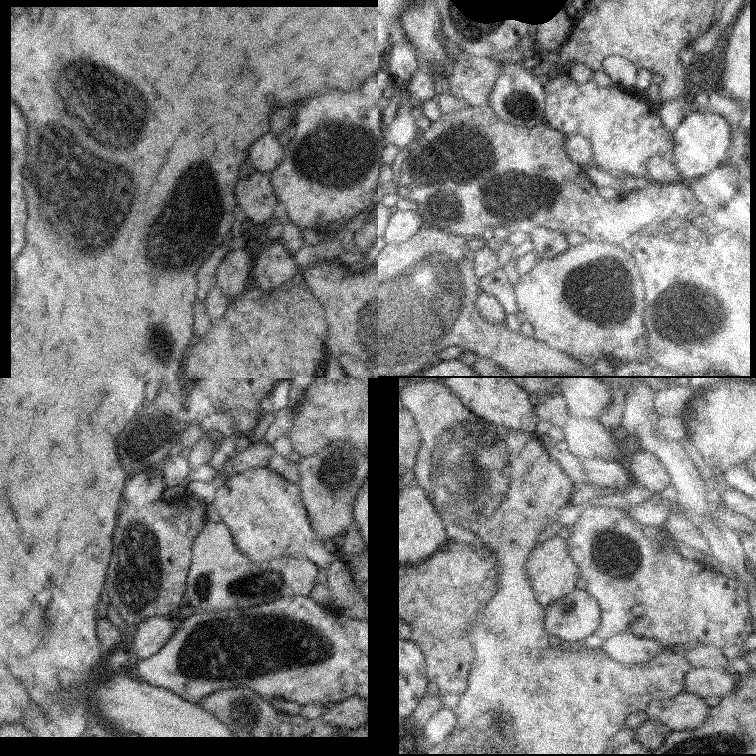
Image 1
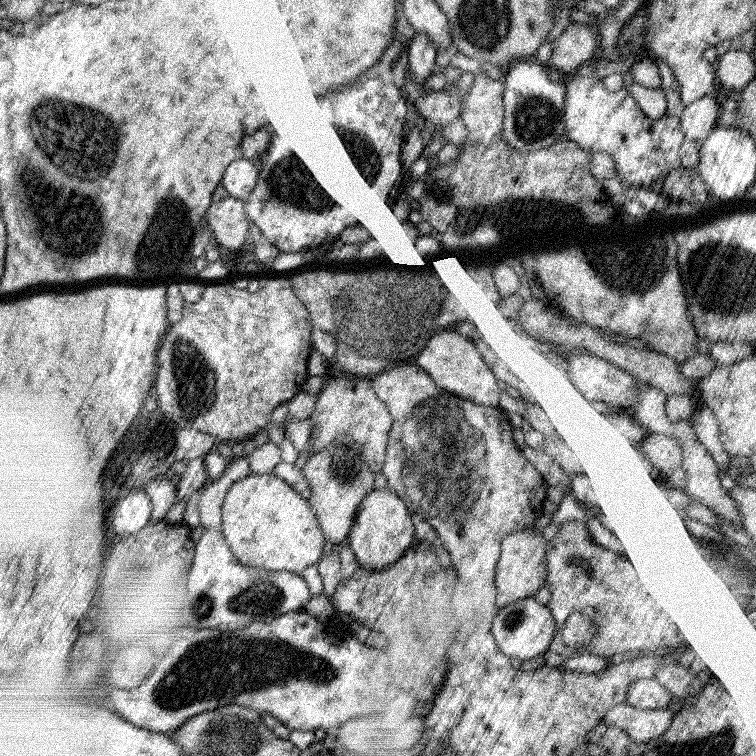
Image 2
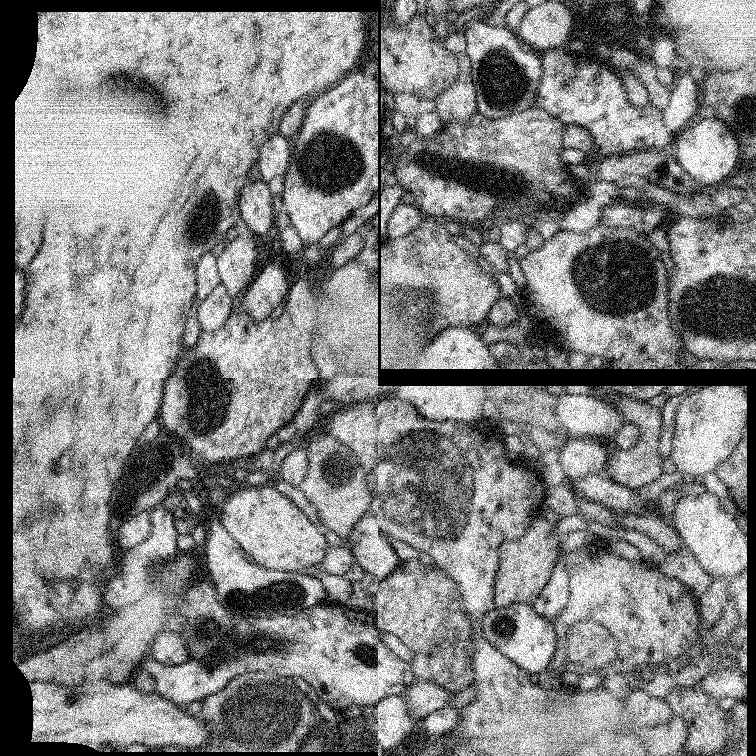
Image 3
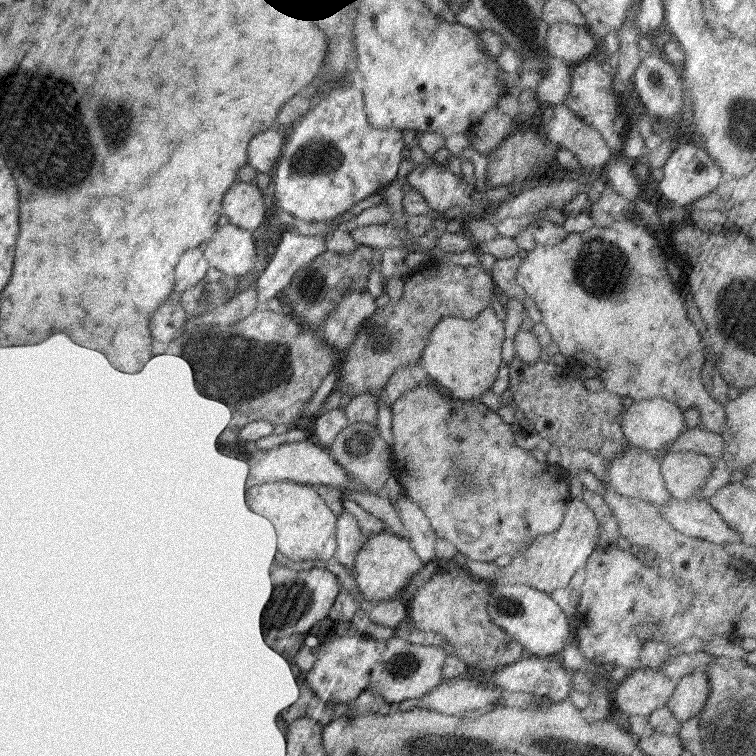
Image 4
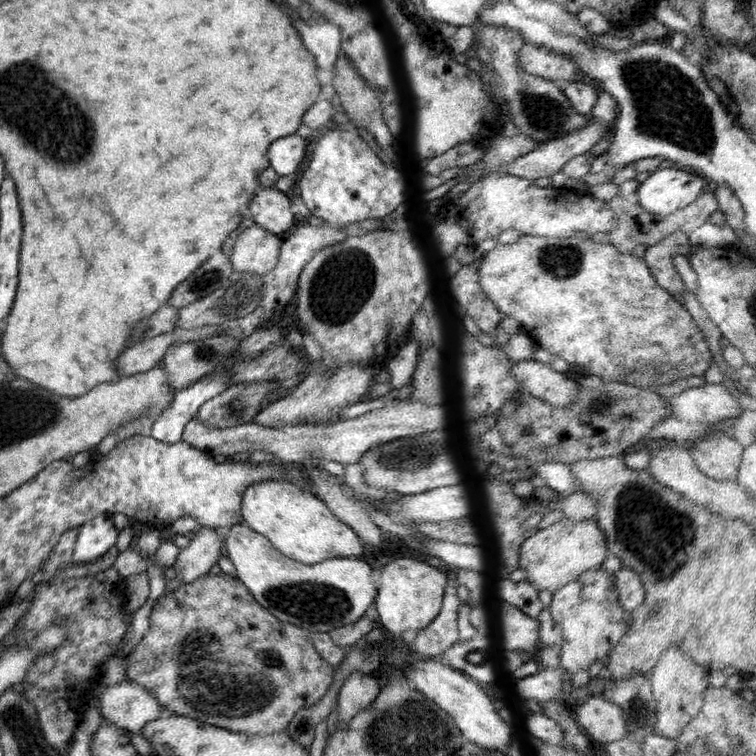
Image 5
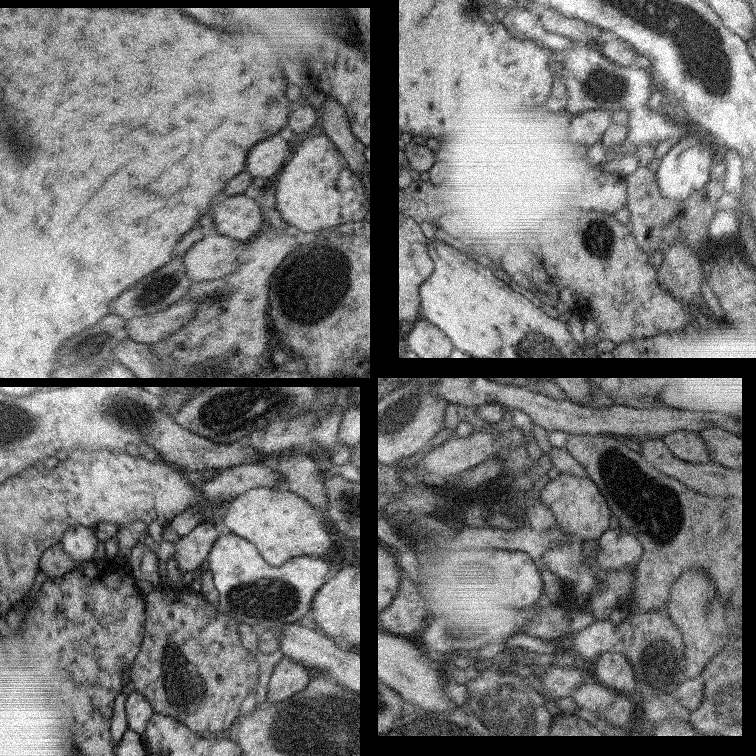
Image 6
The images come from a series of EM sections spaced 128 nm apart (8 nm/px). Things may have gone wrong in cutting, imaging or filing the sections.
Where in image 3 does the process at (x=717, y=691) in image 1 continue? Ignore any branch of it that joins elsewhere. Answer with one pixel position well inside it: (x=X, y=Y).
(x=643, y=711)

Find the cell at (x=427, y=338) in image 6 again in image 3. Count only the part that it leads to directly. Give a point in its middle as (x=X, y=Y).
(x=443, y=488)

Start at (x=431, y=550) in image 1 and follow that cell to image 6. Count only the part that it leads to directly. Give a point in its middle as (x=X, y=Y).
(x=351, y=606)

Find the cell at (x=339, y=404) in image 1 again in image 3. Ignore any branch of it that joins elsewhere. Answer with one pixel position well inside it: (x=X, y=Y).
(x=355, y=424)

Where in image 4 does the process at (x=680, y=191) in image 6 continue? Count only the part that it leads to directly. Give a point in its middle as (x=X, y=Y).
(x=690, y=174)

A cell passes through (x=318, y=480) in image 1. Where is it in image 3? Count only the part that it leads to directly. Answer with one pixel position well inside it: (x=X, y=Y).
(x=335, y=484)

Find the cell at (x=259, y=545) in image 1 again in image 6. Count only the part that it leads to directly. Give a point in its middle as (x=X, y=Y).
(x=274, y=520)

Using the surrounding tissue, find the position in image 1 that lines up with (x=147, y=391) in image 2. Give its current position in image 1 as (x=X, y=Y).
(x=146, y=382)

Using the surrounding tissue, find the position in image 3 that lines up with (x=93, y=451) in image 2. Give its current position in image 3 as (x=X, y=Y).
(x=108, y=467)

